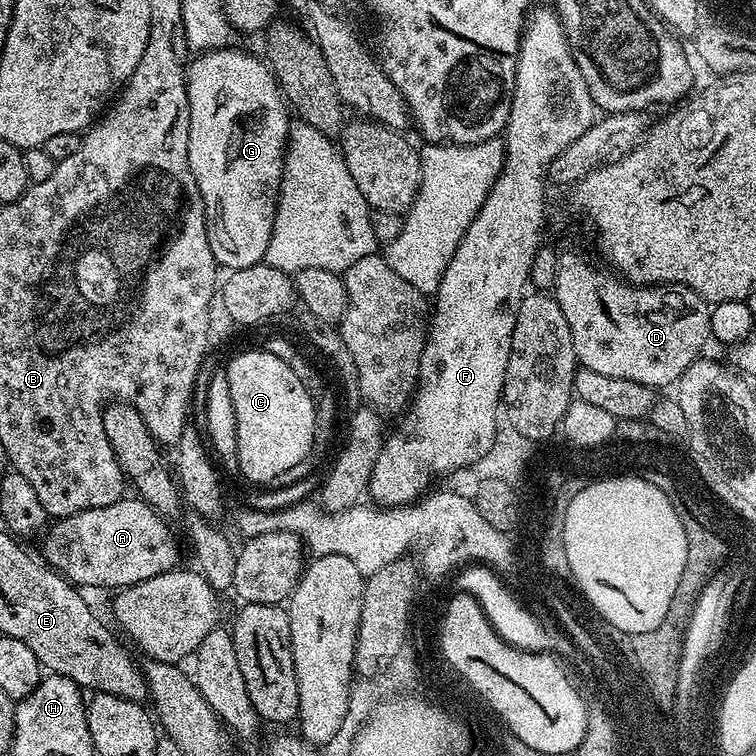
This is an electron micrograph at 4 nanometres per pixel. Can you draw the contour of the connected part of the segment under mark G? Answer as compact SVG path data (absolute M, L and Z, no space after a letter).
M236 46L199 53L187 65L186 75L190 106L188 161L206 210L210 250L217 265L224 267L225 264L225 269L254 266L263 261L274 230L276 199L280 196L284 153L288 147L289 105L269 65L260 56L239 52Z

